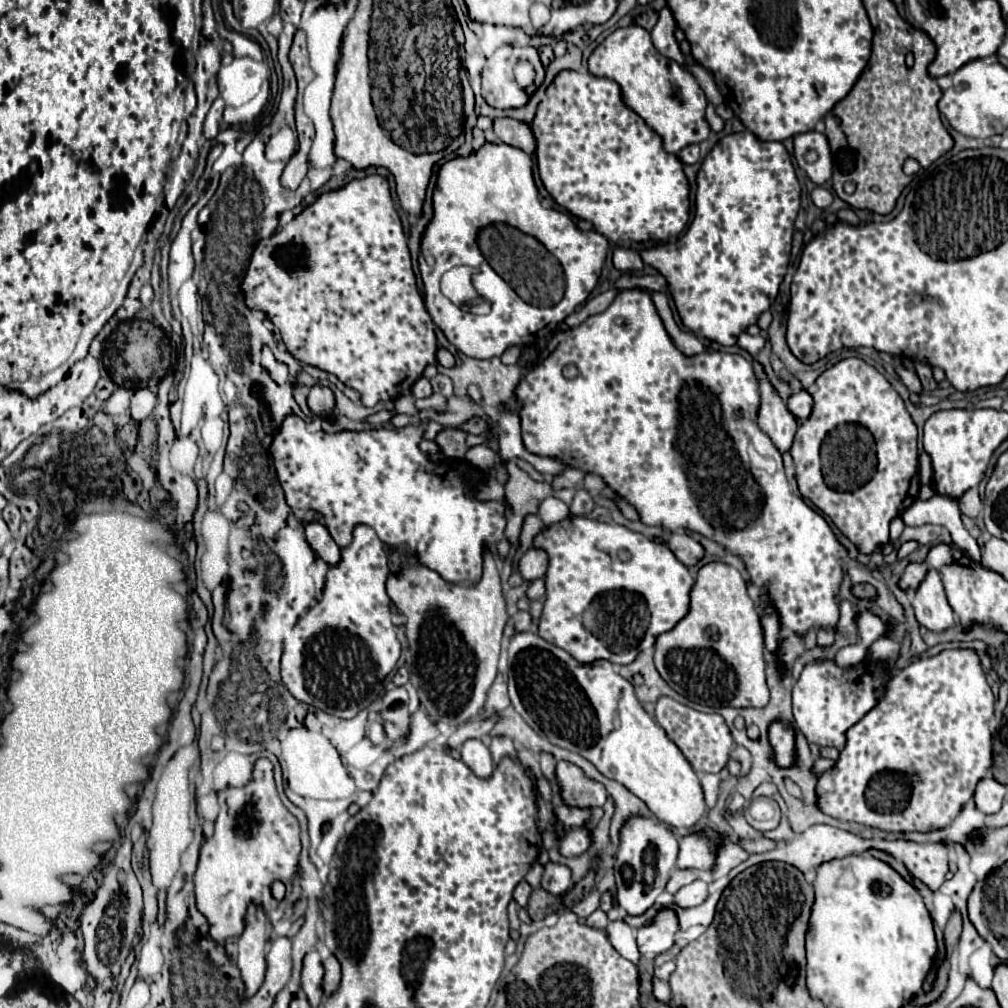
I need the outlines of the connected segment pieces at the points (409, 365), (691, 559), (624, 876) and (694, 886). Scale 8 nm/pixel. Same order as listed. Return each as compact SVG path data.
M379 174L355 178L339 190L321 194L313 204L303 208L303 212L297 214L289 224L275 230L269 238L259 240L259 244L255 246L255 252L251 256L251 264L243 278L243 294L245 294L247 308L263 310L267 314L267 318L279 328L281 340L285 342L291 356L295 356L303 364L309 364L309 366L321 368L329 374L335 374L345 386L349 386L361 394L361 402L365 406L375 406L381 400L393 400L399 394L411 390L411 386L423 376L425 366L437 362L435 354L437 354L439 344L437 344L437 336L435 336L435 324L433 324L431 316L427 314L423 298L417 290L417 280L415 280L415 274L411 268L411 256L409 256L409 248L407 248L407 238L403 232L399 212L395 208L391 192L389 192L389 182L387 182L387 178L383 178Z
M673 532L667 546L685 566L697 564L703 556L703 546L699 542L695 542L691 536L687 536L685 532Z
M629 816L619 830L619 850L615 862L615 898L627 914L643 914L653 906L655 898L665 890L665 884L675 868L679 842L673 830L657 822L653 816Z
M695 880L689 886L683 886L675 894L675 904L683 908L691 908L691 906L699 906L701 902L705 902L705 898L707 898L707 882Z

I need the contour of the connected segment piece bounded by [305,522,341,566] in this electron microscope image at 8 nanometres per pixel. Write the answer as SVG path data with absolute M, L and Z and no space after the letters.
M311 522L305 526L305 534L307 534L307 542L311 544L311 548L317 552L317 556L321 556L327 564L335 566L341 560L341 550L335 544L335 540L331 540L331 534L327 532L327 528L321 522Z

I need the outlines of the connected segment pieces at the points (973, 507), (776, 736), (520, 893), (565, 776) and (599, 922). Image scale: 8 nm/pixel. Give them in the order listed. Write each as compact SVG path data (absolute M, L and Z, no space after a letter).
M977 488L967 490L967 492L959 498L959 510L961 510L965 516L977 518L977 514L981 512L981 508L983 508L983 502L981 502L981 498L979 498Z
M773 722L769 728L769 738L771 738L771 746L775 750L775 760L779 766L787 768L795 762L795 754L793 754L793 730L787 728L781 722Z
M521 880L513 892L513 898L517 900L519 906L527 906L527 900L529 900L529 894L531 894L531 886L527 884L527 880Z
M557 760L555 764L555 780L559 784L559 794L563 804L573 808L597 808L607 800L605 786L587 778L587 774L567 760Z
M597 908L597 910L587 918L587 924L593 926L593 928L603 930L603 928L609 924L609 918L607 918L607 914L605 914L601 908Z

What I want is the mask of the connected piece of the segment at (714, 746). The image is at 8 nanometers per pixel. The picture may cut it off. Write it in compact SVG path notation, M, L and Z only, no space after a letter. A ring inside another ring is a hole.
M663 696L655 704L655 720L667 732L667 738L677 744L677 748L683 752L683 756L689 760L689 764L693 766L695 772L717 774L727 766L729 754L733 748L733 736L725 724L725 720L719 714L697 712L689 706L679 704L673 698Z

